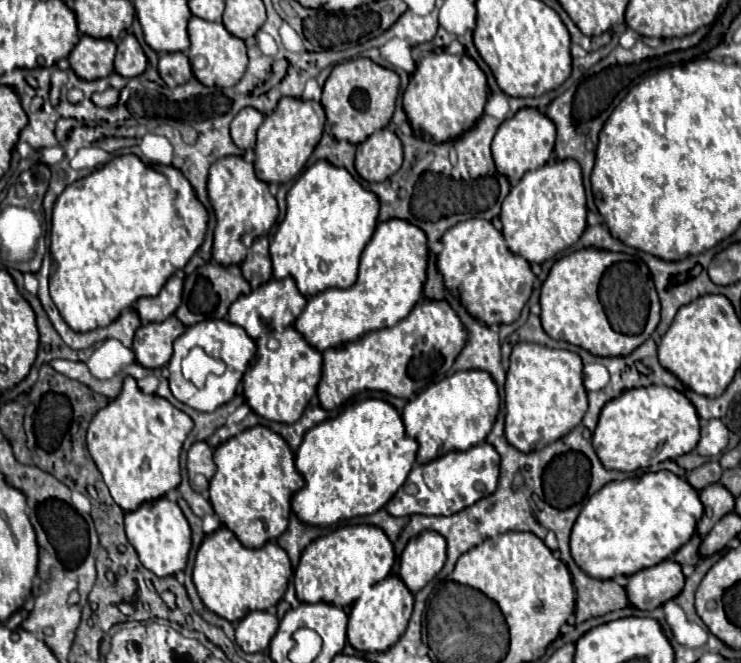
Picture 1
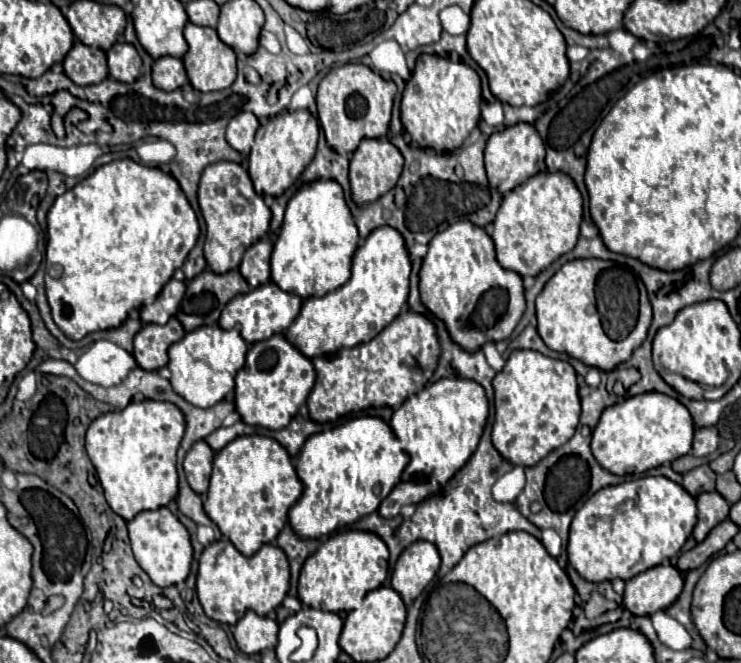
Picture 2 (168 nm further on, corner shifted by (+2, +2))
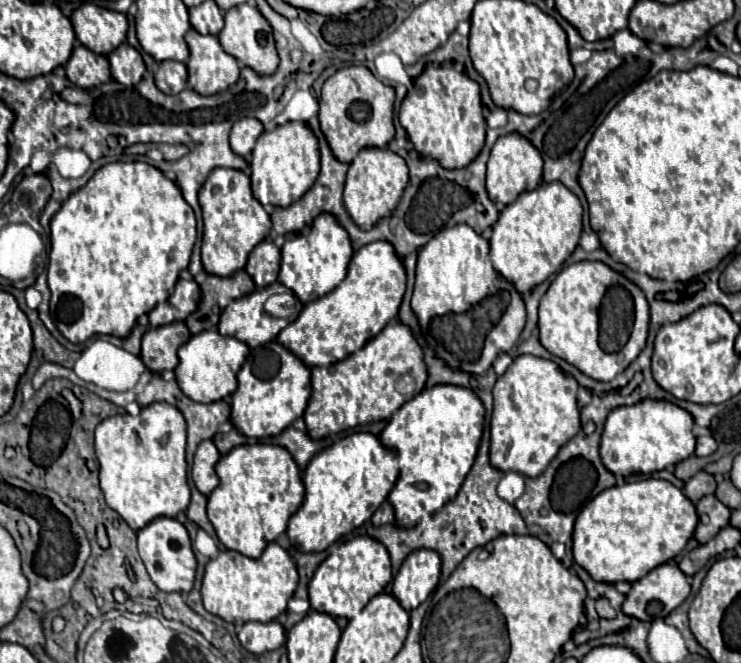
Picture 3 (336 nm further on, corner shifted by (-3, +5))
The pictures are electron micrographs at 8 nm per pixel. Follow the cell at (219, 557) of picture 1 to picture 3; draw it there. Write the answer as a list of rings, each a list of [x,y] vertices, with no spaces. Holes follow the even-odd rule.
[[[270,543],[260,559],[250,559],[236,551],[220,551],[220,555],[206,565],[202,581],[202,599],[208,613],[234,623],[236,627],[248,621],[274,621],[288,605],[288,599],[298,587],[298,571],[290,553],[278,543]]]

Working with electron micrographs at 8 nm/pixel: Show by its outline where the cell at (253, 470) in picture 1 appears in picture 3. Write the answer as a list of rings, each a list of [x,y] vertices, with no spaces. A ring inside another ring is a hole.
[[[240,445],[226,453],[218,465],[218,487],[208,495],[208,519],[226,549],[258,559],[264,547],[286,531],[288,519],[304,499],[300,469],[280,445]]]

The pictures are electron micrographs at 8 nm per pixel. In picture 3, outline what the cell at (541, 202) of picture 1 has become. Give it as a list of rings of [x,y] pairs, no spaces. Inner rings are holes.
[[[540,183],[538,189],[522,193],[512,205],[506,205],[500,211],[500,217],[490,237],[490,263],[506,281],[514,285],[514,289],[520,295],[524,295],[562,267],[562,263],[576,249],[580,231],[582,231],[582,205],[578,197],[562,183]]]

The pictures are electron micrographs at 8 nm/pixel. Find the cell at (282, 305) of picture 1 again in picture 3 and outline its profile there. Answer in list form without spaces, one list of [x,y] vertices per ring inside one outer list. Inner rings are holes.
[[[272,283],[272,285],[264,287],[264,289],[258,289],[258,291],[250,293],[250,295],[244,295],[244,297],[240,297],[240,299],[234,299],[234,301],[222,311],[220,323],[218,323],[218,331],[220,331],[222,335],[236,337],[238,341],[246,343],[250,349],[262,347],[262,345],[266,345],[268,341],[276,339],[276,335],[296,317],[296,315],[292,315],[292,317],[288,317],[288,319],[276,319],[276,317],[270,317],[270,315],[264,311],[264,301],[266,301],[270,295],[276,295],[276,293],[290,293],[290,289],[284,287],[282,283]]]

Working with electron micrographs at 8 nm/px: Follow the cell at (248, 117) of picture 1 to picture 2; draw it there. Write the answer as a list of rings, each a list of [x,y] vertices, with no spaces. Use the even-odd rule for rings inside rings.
[[[241,112],[231,118],[227,126],[227,142],[241,154],[249,154],[253,146],[255,132],[259,128],[259,120],[253,112]]]

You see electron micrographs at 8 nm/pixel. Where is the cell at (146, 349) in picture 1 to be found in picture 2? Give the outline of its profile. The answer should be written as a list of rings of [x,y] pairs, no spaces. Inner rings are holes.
[[[173,316],[167,324],[145,324],[135,336],[133,356],[143,370],[159,370],[167,364],[167,348],[185,336],[185,328]]]

